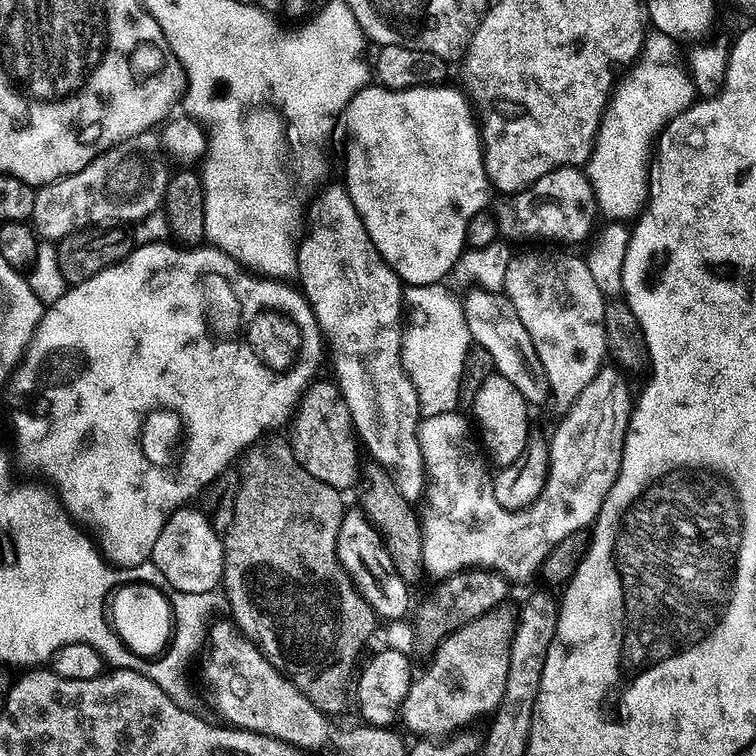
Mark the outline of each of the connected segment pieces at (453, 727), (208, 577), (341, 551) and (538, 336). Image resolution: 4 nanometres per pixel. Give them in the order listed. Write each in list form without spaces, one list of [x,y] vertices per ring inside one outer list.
[[[507,608],[492,609],[490,612],[453,629],[431,653],[432,661],[424,668],[424,673],[413,679],[410,690],[400,707],[399,719],[413,732],[416,738],[444,738],[459,731],[478,716],[491,715],[500,705],[506,688],[506,674],[509,673],[509,646],[515,632],[516,616]]]
[[[181,506],[164,521],[150,560],[166,581],[186,594],[204,596],[221,587],[224,579],[224,541],[199,507]]]
[[[363,510],[345,511],[342,518],[342,526],[338,530],[338,556],[342,566],[350,574],[350,578],[355,582],[356,588],[364,595],[366,602],[376,611],[377,617],[388,620],[400,620],[408,612],[408,584],[402,573],[394,566],[390,558],[390,550],[383,536],[380,535],[379,528],[372,522],[372,517]]]
[[[556,250],[560,252],[519,252],[513,255],[510,266],[506,266],[506,282],[504,295],[510,298],[514,310],[518,310],[518,318],[522,318],[522,326],[526,326],[526,334],[530,334],[530,342],[536,351],[538,367],[550,389],[550,396],[561,406],[569,406],[582,394],[582,390],[598,374],[605,363],[608,343],[604,333],[604,306],[606,297],[600,292],[583,255],[575,256],[572,250]]]

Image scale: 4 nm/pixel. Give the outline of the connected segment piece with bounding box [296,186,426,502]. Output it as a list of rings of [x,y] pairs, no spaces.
[[[343,186],[337,188],[328,188],[316,200],[316,205],[312,208],[312,225],[308,228],[308,233],[302,236],[296,250],[296,271],[298,273],[298,284],[302,289],[305,298],[308,299],[309,306],[312,307],[312,313],[316,315],[316,321],[320,331],[324,333],[327,343],[330,345],[330,358],[336,362],[335,383],[340,386],[342,398],[346,398],[346,406],[352,415],[352,425],[356,428],[356,433],[363,445],[372,451],[371,459],[380,465],[380,469],[392,479],[394,486],[398,488],[398,494],[409,502],[416,502],[416,499],[423,497],[426,492],[426,477],[424,475],[424,459],[422,450],[418,446],[418,430],[420,429],[420,399],[414,390],[414,382],[404,369],[402,362],[402,334],[404,333],[404,294],[402,291],[402,282],[394,274],[394,270],[378,254],[374,242],[370,242],[370,234],[366,234],[366,226],[362,226],[362,218],[358,218],[358,210],[354,210],[354,202],[350,202],[348,189]]]

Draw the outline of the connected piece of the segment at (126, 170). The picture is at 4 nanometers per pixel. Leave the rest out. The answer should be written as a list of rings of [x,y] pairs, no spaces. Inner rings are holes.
[[[155,131],[143,132],[94,158],[90,166],[78,170],[78,174],[63,176],[53,184],[41,184],[36,188],[34,210],[30,217],[30,227],[41,241],[59,242],[71,232],[89,226],[129,226],[135,220],[144,220],[151,212],[161,211],[166,186],[170,175],[170,160],[162,151],[162,140]]]

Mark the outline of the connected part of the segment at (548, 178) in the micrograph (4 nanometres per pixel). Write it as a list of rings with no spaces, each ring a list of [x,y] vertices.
[[[579,167],[555,168],[550,174],[538,178],[526,190],[509,195],[508,204],[504,204],[498,211],[498,223],[500,225],[500,236],[505,241],[512,240],[557,240],[560,246],[576,246],[579,240],[584,240],[593,233],[592,223],[598,217],[596,207],[596,195],[592,189],[592,183],[588,181],[587,175]]]

